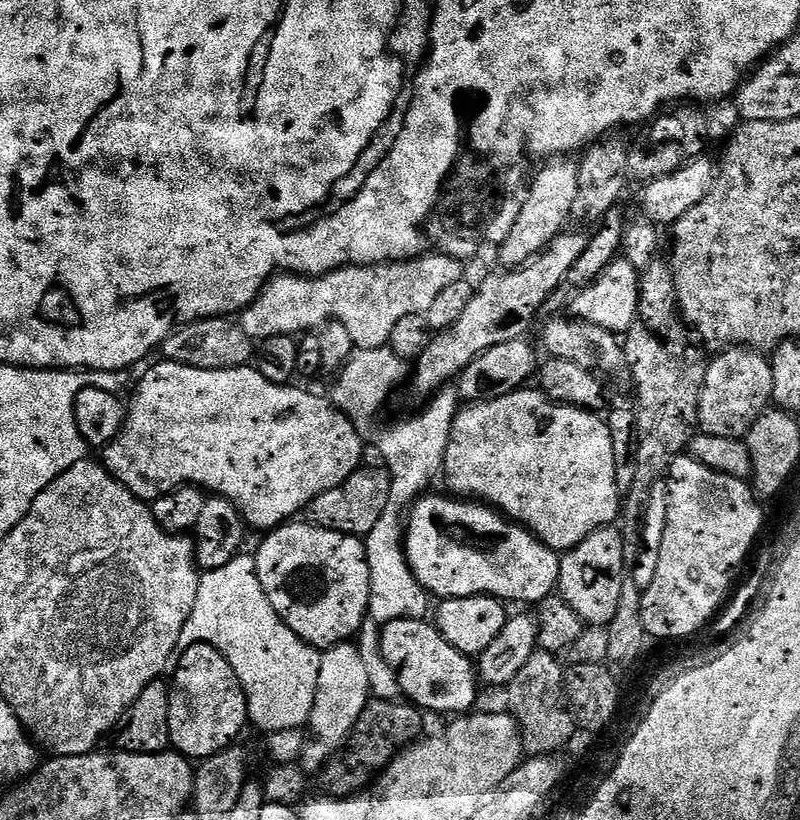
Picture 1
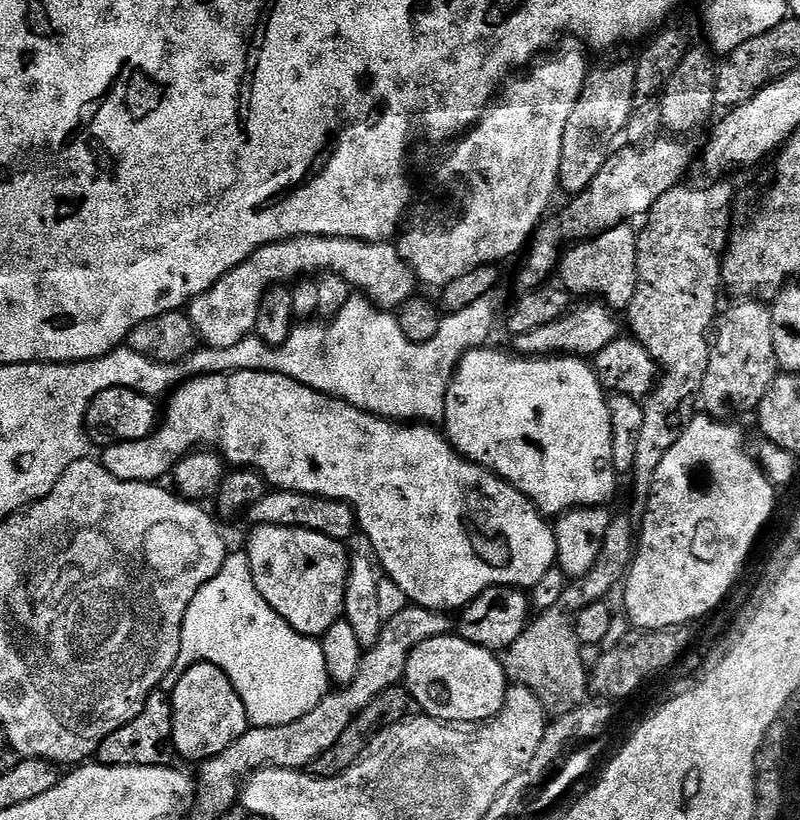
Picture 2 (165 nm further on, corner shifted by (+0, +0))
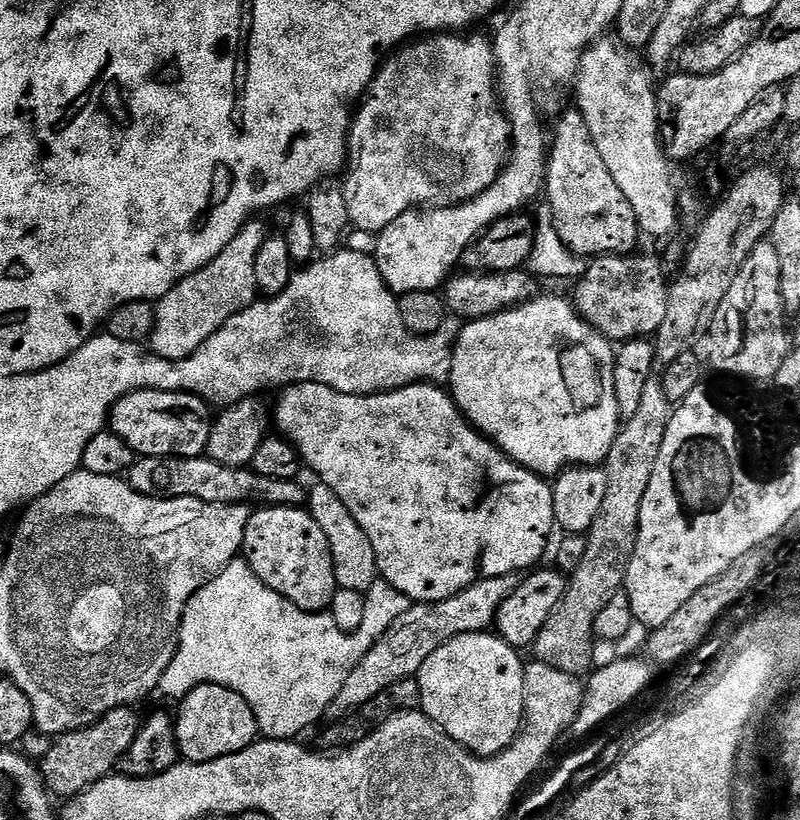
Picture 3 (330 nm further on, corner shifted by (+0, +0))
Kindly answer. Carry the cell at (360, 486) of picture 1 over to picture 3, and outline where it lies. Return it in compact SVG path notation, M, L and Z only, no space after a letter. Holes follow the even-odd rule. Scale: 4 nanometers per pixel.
M141 456L133 459L126 479L138 494L169 500L170 498L198 498L203 504L247 504L269 508L299 508L305 503L305 485L295 479L276 480L260 477L251 467L222 466L203 456Z

